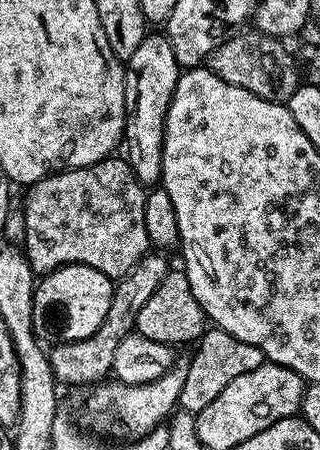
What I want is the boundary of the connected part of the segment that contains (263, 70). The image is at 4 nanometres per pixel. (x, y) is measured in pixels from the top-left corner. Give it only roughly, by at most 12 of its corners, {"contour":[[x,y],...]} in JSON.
{"contour":[[238,32],[212,52],[218,78],[270,102],[301,84],[278,38]]}

